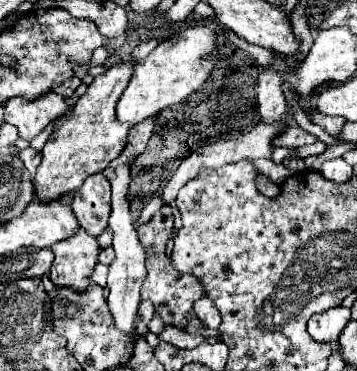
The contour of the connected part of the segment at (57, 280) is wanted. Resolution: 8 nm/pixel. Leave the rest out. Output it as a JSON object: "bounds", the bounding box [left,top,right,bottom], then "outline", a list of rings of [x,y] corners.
{"bounds":[50,229,102,293],"outline":[[[80,229],[78,235],[52,245],[52,251],[56,259],[50,271],[50,281],[56,287],[70,287],[84,293],[102,251],[96,237],[90,237],[84,229]]]}

